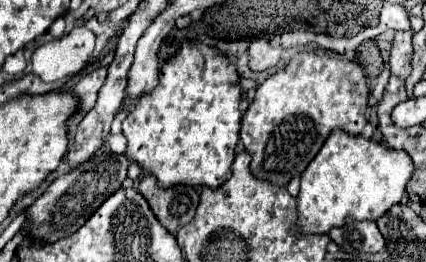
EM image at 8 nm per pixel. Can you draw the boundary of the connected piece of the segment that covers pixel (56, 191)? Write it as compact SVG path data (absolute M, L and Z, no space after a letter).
M101 153L85 161L83 165L75 167L73 171L59 175L47 187L47 191L29 207L27 221L33 221L31 235L43 241L47 239L51 243L73 235L97 211L97 207L121 187L121 183L127 179L127 167L129 167L127 155Z

